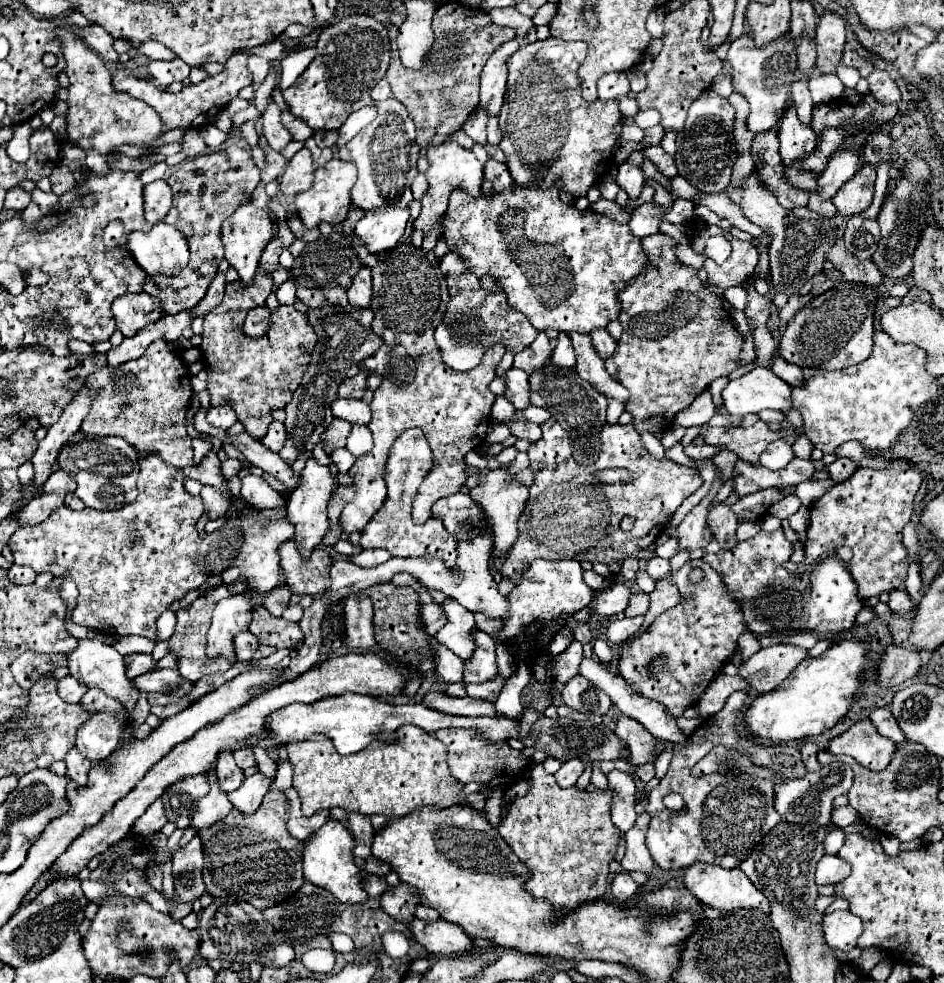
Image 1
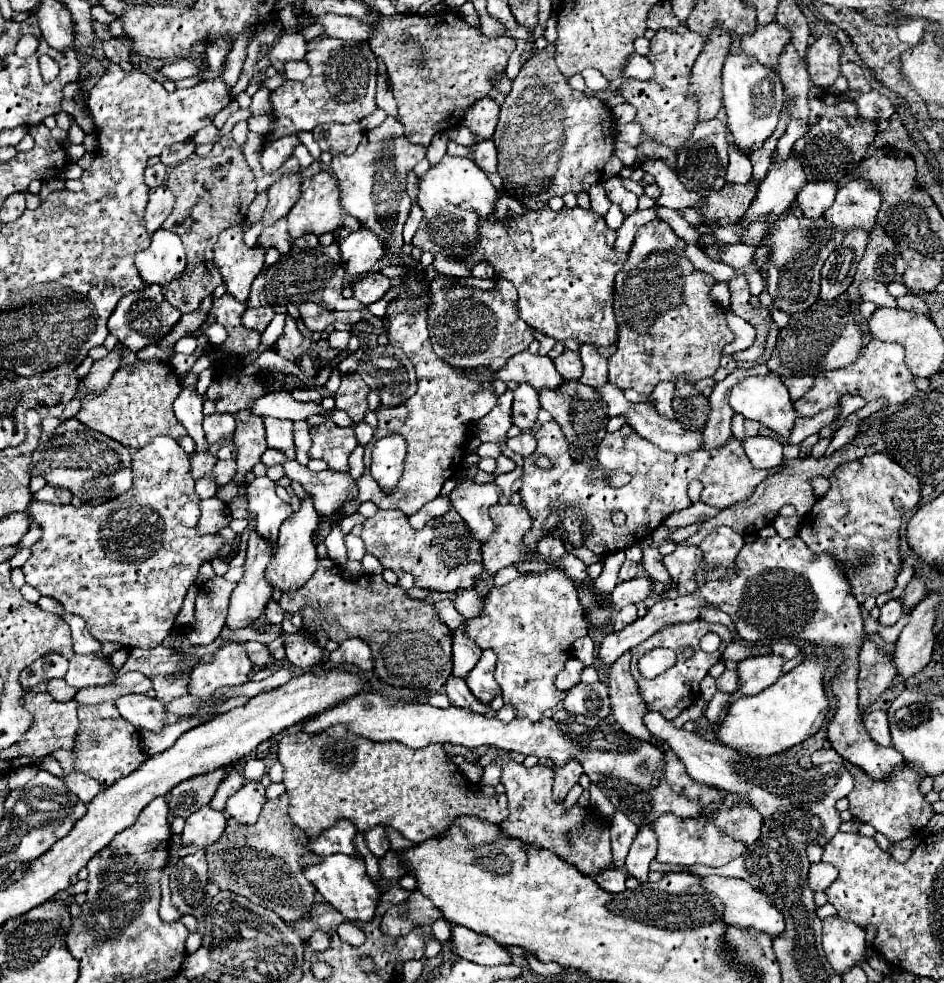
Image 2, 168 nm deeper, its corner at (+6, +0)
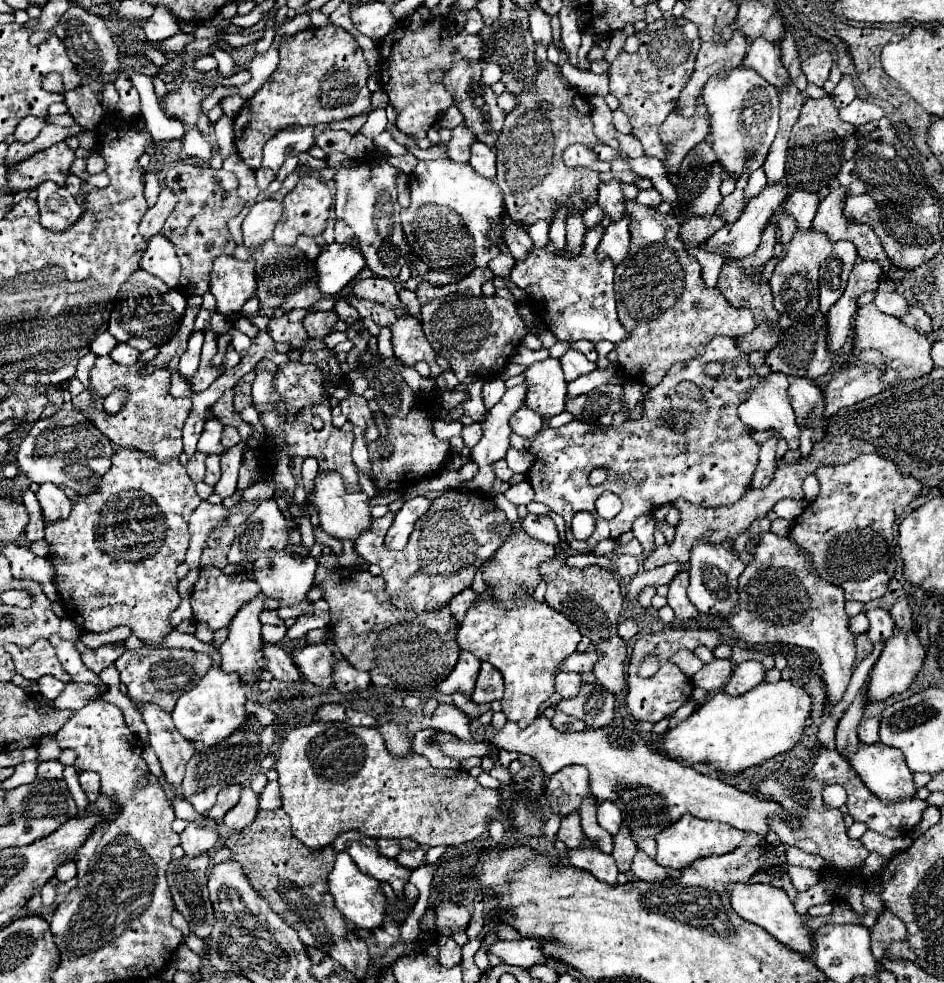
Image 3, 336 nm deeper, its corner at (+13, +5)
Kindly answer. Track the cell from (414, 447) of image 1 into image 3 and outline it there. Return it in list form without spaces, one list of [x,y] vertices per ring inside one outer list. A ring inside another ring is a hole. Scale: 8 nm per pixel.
[[[448,489],[442,499],[434,499],[432,507],[426,511],[426,543],[422,537],[412,537],[410,545],[402,551],[386,549],[384,535],[392,525],[392,519],[392,513],[374,519],[372,527],[356,539],[354,549],[368,563],[376,563],[382,569],[390,603],[398,609],[410,609],[416,613],[442,609],[452,597],[456,597],[456,593],[468,589],[476,571],[496,553],[494,541],[496,547],[500,547],[510,531],[504,511],[496,507],[492,497],[480,497],[480,493],[464,493],[456,489]]]

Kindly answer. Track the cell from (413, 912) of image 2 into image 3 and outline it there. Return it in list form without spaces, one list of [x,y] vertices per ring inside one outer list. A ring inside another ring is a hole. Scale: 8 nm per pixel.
[[[446,901],[446,905],[444,903],[434,905],[434,911],[436,911],[438,933],[450,935],[450,933],[468,929],[468,923],[470,923],[470,917],[472,917],[468,907],[452,903],[452,901]]]

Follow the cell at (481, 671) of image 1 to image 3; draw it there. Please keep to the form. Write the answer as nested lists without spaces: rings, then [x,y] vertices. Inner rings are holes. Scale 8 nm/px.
[[[482,663],[476,689],[472,693],[472,701],[478,705],[492,703],[496,699],[502,699],[502,695],[504,695],[504,679],[500,677],[498,669],[490,663]]]

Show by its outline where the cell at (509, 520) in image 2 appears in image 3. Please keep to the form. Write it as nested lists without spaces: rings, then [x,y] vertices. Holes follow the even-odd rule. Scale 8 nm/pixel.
[[[522,529],[518,535],[510,533],[506,537],[506,541],[502,543],[502,547],[496,551],[496,555],[484,563],[484,583],[486,587],[492,589],[492,593],[496,593],[496,597],[500,597],[502,601],[512,601],[512,597],[516,597],[516,585],[524,585],[524,589],[528,589],[528,595],[534,593],[538,581],[540,581],[540,573],[538,573],[538,565],[550,557],[556,555],[556,547],[554,545],[546,545],[542,541],[536,541],[532,537],[528,537]]]

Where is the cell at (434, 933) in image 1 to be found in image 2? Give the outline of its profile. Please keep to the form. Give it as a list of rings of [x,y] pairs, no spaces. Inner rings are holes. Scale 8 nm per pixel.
[[[463,926],[451,928],[451,952],[457,954],[459,958],[465,958],[469,962],[483,964],[483,966],[497,966],[497,964],[511,962],[507,948]]]

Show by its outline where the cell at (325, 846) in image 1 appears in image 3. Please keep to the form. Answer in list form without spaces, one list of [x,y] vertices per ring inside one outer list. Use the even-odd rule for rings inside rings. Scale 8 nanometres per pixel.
[[[338,853],[336,855],[336,863],[332,873],[328,875],[328,887],[330,887],[330,895],[334,897],[334,905],[338,907],[338,911],[352,921],[356,927],[360,929],[374,929],[380,927],[386,915],[386,897],[384,891],[380,887],[380,881],[364,875],[356,863],[352,861],[352,857],[348,853]]]

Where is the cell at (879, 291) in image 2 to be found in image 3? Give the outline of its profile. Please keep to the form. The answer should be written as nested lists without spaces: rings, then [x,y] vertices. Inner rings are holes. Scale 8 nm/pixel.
[[[878,291],[874,303],[882,313],[898,317],[898,319],[902,319],[904,313],[908,313],[908,307],[910,307],[910,303],[904,297],[900,297],[898,293],[882,293],[882,291]]]

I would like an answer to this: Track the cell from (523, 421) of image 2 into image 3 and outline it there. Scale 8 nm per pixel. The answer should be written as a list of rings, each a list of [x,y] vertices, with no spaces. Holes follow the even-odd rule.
[[[520,407],[514,415],[512,415],[512,419],[510,419],[510,427],[512,427],[512,431],[516,433],[516,435],[520,435],[520,437],[524,437],[524,439],[532,439],[532,437],[536,437],[538,433],[540,433],[540,429],[542,429],[542,417],[536,413],[536,411],[532,411],[530,407]]]

